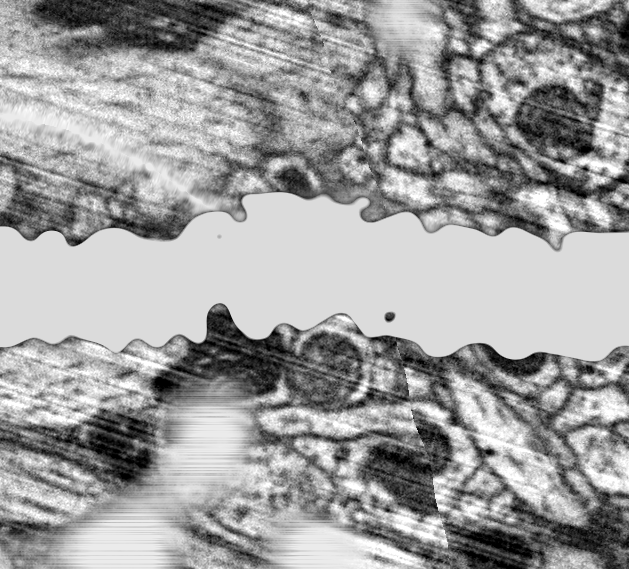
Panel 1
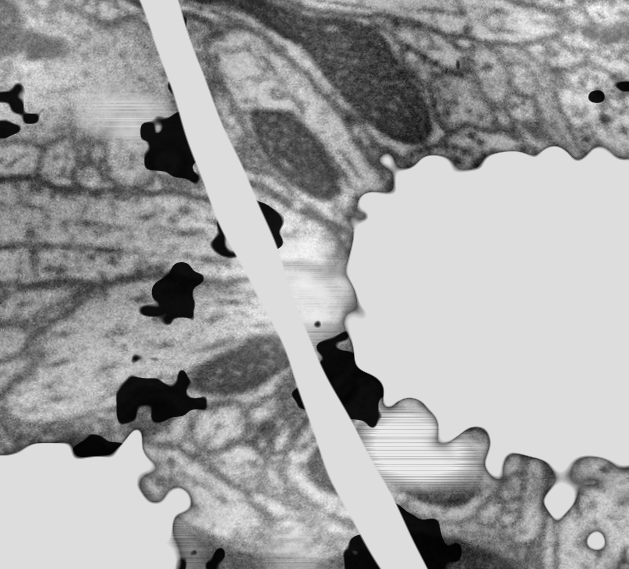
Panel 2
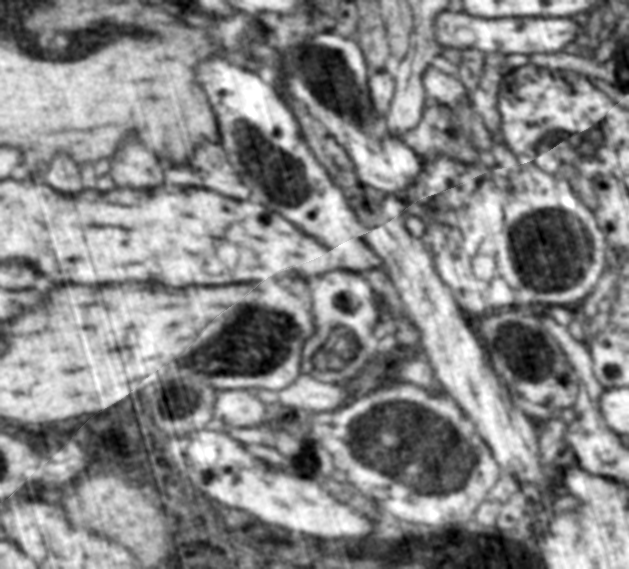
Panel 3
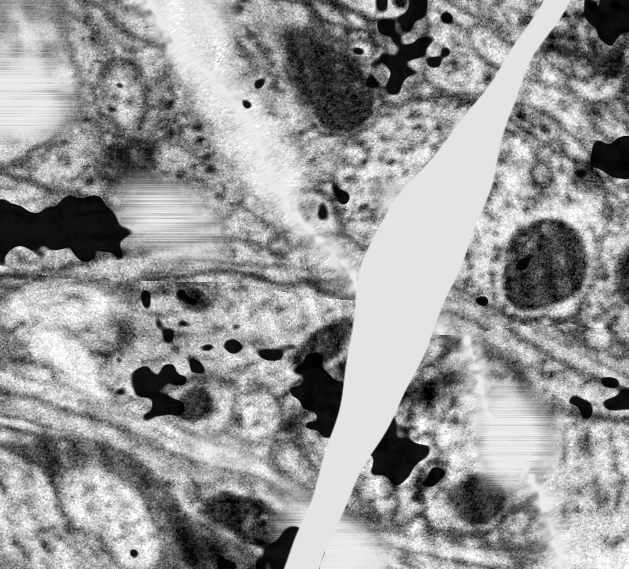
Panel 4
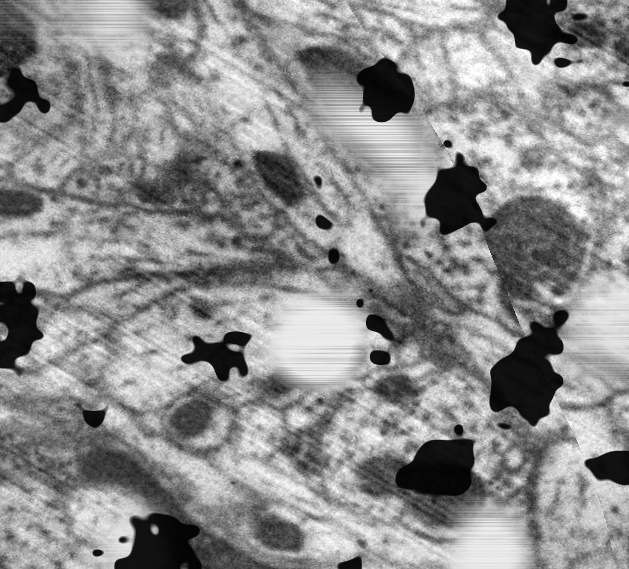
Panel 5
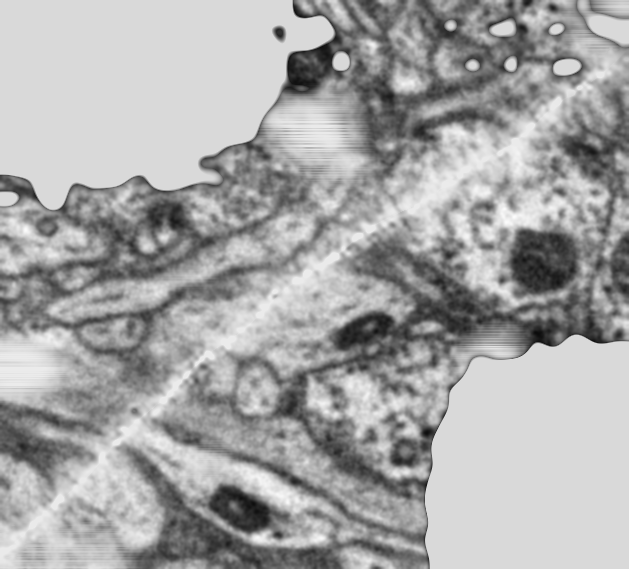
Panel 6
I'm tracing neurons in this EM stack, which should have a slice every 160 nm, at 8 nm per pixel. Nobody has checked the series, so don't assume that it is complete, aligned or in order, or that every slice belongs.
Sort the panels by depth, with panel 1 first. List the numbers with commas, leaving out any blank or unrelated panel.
1, 3, 2, 5, 4, 6

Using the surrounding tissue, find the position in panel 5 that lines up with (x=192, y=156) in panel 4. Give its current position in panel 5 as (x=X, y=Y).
(x=232, y=175)

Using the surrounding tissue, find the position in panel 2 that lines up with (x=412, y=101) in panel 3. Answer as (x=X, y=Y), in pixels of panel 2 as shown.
(x=443, y=84)

